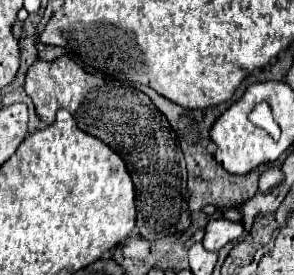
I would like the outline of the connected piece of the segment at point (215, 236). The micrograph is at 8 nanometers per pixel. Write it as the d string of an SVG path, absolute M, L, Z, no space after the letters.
M216 218L216 220L208 222L202 244L204 244L206 250L218 252L224 244L238 240L242 236L242 232L244 232L244 226L240 222L230 222L230 220L224 220L224 218Z

